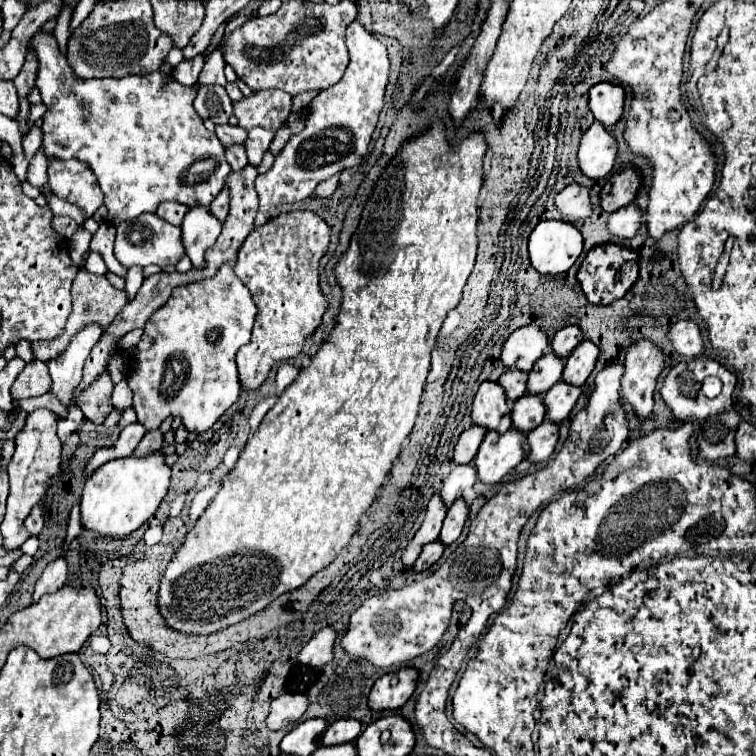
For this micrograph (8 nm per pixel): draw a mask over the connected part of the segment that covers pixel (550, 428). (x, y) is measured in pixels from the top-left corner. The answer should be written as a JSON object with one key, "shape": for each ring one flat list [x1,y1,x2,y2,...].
{"shape":[[544,420,538,428,528,432,528,446,530,446,528,460,534,464,548,460,550,454,554,452,556,442,558,442,558,426]]}

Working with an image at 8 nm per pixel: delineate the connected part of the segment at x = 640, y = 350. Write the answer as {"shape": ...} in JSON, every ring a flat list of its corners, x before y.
{"shape":[[640,340,630,346,624,362,622,396,634,408,640,422,644,422,654,406,654,386,662,372,664,354,650,340]]}

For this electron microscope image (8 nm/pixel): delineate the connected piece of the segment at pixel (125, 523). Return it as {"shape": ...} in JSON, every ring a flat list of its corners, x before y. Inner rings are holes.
{"shape":[[152,452,140,458,126,456,106,462,106,466,94,470,94,474,86,480,80,500,82,526,102,536,128,536,158,510,168,492,170,474,172,468,166,464,166,454,162,452]]}

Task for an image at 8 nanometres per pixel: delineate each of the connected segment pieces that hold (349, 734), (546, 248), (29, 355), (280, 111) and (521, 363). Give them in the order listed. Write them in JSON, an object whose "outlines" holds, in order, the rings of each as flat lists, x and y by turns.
{"outlines":[[[338,720,332,722,326,732,320,738,320,746,338,746,338,744,346,744,346,742,354,742,358,738,358,734,362,732,360,722,356,720]],[[564,220,538,222,528,238,532,266,542,276,566,272,582,252,582,234]],[[28,340,19,341,16,344,15,349,17,356,20,356,26,363,36,359,32,352,31,343]],[[262,90,262,92,252,92,250,96,234,102,234,116,238,118,238,126,242,126,246,130,256,128,256,126,276,130,286,122,290,108,292,108,292,96,288,96,286,92,282,92,282,90]],[[536,326,518,328,502,344,500,362,506,368,528,372,534,366,534,362,542,356,546,346,548,346,548,336,542,334,540,328]]]}

